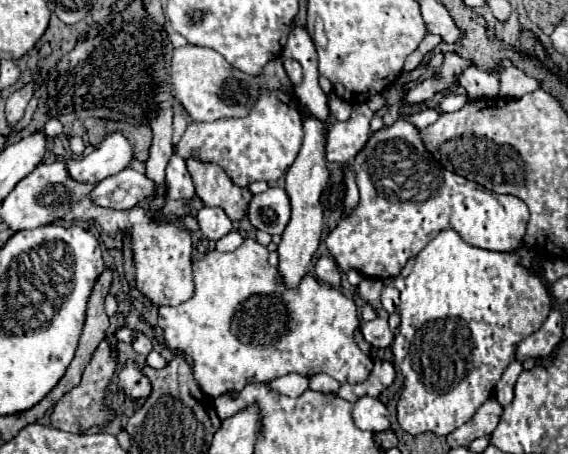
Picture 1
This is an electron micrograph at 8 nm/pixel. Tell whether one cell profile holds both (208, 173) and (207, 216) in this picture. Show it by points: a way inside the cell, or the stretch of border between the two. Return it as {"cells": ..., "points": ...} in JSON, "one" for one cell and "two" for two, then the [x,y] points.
{"cells":"two","points":[[204,206],[220,207],[221,209],[223,209],[223,211],[225,211],[227,217],[229,217],[229,219],[236,225]]}

